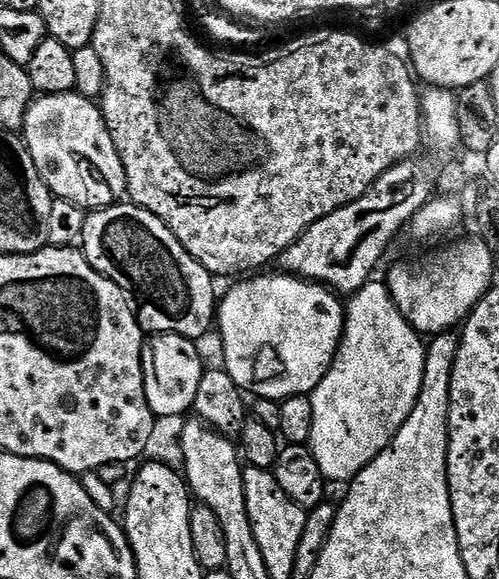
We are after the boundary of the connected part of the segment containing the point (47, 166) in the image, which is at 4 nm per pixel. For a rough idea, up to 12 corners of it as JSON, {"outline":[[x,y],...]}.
{"outline":[[37,96],[22,136],[53,198],[128,197],[101,106]]}

